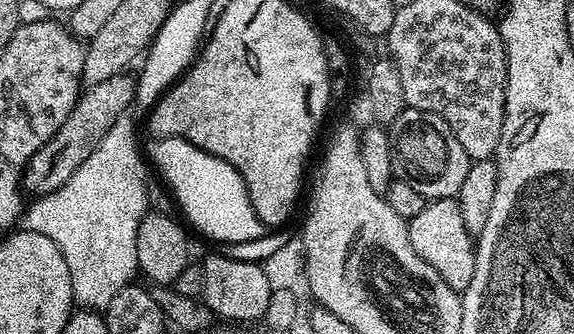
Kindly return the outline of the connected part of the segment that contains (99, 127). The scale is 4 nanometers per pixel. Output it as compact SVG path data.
M121 74L114 78L106 78L106 82L89 84L81 91L80 99L77 100L70 118L62 122L60 129L46 142L46 146L39 148L30 158L28 167L24 170L22 177L22 188L25 193L33 192L33 197L48 196L54 190L58 190L94 154L98 142L106 138L106 130L118 122L118 118L125 115L133 107L136 99L135 75Z

